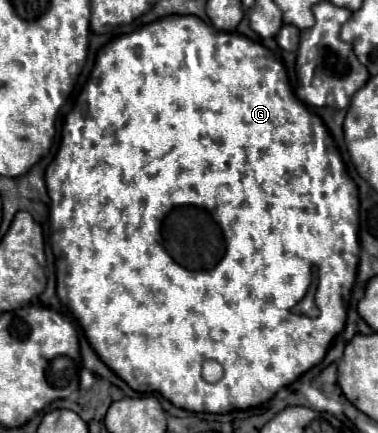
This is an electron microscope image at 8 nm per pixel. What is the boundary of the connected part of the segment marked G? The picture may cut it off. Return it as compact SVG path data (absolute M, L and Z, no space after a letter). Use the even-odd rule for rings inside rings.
M165 16L133 34L122 35L105 44L81 94L79 106L65 118L61 146L47 166L45 184L51 199L50 240L55 258L57 296L77 318L97 356L137 392L159 392L177 408L191 412L227 414L231 410L247 410L267 402L279 388L295 382L303 372L319 364L331 340L345 328L347 300L359 264L357 186L349 178L321 118L293 94L283 62L277 60L269 48L243 34L219 32L197 16ZM309 264L319 268L317 306L321 314L317 318L305 318L291 312L291 306L307 292ZM207 358L217 360L225 370L225 376L215 384L205 382L201 376L201 364Z

